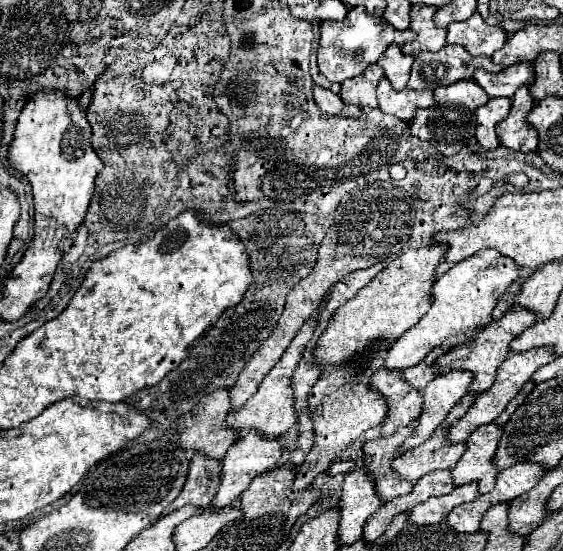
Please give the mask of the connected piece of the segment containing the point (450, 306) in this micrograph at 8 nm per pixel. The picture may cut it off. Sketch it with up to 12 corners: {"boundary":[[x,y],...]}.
{"boundary":[[497,249],[453,265],[429,313],[385,359],[407,369],[487,327],[521,275]]}

